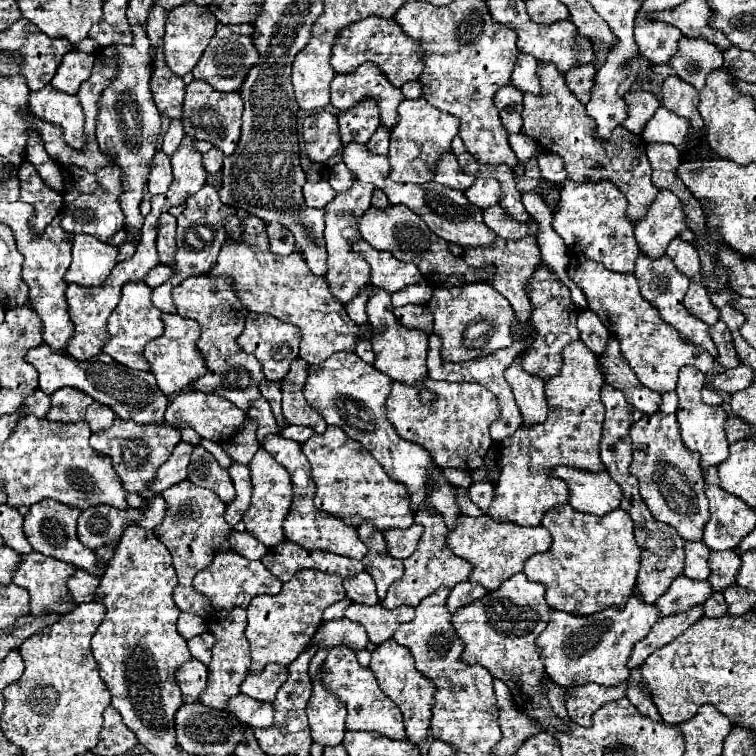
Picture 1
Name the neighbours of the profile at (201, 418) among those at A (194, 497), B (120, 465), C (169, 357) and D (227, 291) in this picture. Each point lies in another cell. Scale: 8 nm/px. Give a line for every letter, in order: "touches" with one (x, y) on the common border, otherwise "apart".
A: apart
B: touches (172, 426)
C: touches (181, 391)
D: touches (220, 396)

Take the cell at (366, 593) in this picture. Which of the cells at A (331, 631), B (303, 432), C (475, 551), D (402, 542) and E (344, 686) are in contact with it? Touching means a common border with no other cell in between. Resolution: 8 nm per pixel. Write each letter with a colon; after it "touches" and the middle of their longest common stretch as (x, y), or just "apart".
A: apart
B: apart
C: apart
D: apart
E: apart

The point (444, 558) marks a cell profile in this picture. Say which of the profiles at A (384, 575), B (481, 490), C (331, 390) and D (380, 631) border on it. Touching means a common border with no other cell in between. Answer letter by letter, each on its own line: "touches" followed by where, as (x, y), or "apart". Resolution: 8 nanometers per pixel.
A: touches (395, 581)
B: apart
C: touches (435, 512)
D: touches (396, 606)

